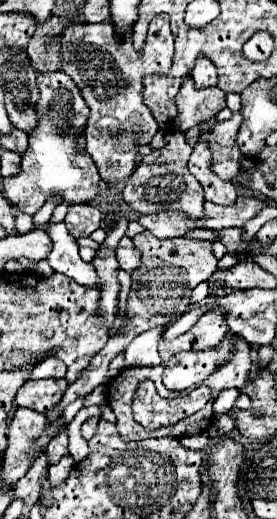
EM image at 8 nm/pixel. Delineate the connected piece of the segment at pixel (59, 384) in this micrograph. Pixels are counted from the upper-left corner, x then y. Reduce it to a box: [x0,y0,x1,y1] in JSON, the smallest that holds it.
[16,379,66,413]

